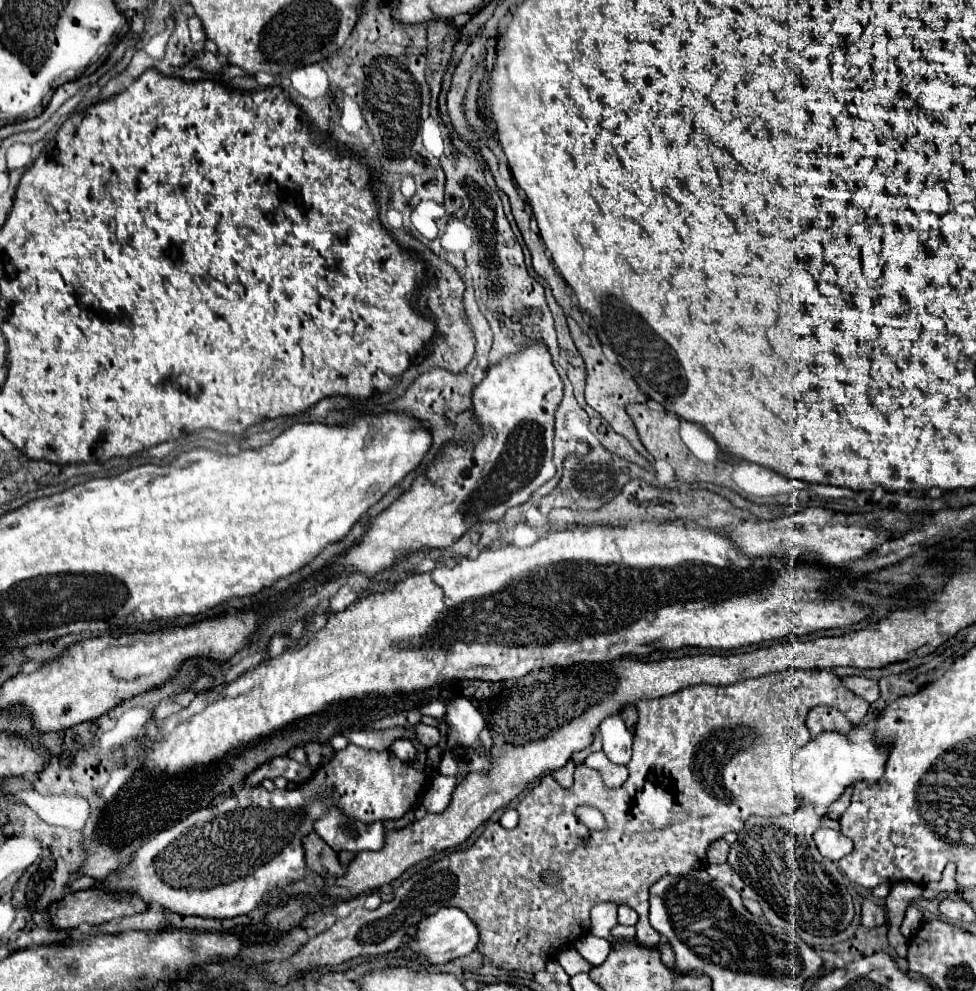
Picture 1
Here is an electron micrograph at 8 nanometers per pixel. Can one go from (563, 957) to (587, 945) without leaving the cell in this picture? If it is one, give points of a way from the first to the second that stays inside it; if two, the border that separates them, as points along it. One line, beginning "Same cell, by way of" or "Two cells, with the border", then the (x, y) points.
Two cells, with the border (574, 944), (576, 950), (578, 950), (578, 952), (580, 952), (580, 954), (588, 962), (590, 962), (590, 964), (593, 964), (594, 966)

